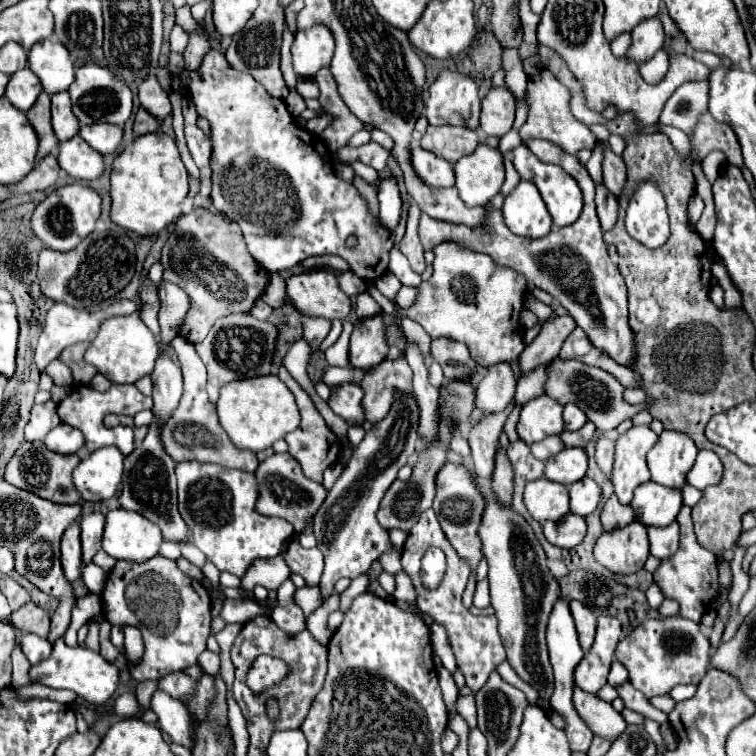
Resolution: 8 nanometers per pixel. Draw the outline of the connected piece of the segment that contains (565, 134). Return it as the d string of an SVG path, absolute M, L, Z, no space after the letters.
M543 70L535 76L529 78L529 86L527 86L527 106L529 106L529 114L527 114L527 122L521 126L519 134L521 140L527 142L531 138L545 138L549 142L555 142L557 146L561 146L565 152L569 154L577 154L583 148L593 148L593 144L597 142L595 134L583 124L579 122L569 108L571 102L571 92L567 86L563 86L553 72Z

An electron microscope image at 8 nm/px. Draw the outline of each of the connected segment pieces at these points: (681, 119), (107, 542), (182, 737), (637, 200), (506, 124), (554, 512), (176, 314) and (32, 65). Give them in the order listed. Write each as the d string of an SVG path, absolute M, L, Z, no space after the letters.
M709 80L685 82L667 100L659 122L642 128L640 132L654 133L659 131L659 126L675 126L691 138L701 114L707 112L707 104L709 104Z
M117 508L107 512L103 550L115 560L141 562L153 558L159 552L163 538L155 524L149 524L135 512Z
M155 692L151 710L159 718L159 728L171 736L171 742L193 748L193 716L179 700L171 700L163 692Z
M643 182L629 202L625 228L647 248L659 248L669 238L665 200L653 182Z
M491 88L487 96L483 98L483 108L481 108L481 130L487 136L497 136L501 138L507 134L513 126L515 120L515 98L513 94L505 88Z
M539 478L525 486L525 506L537 522L559 520L569 512L567 488L547 478Z
M163 280L159 284L159 300L161 300L161 310L159 310L161 342L169 344L177 336L179 326L183 324L185 312L189 310L189 298L179 286Z
M41 40L29 50L29 70L39 78L43 92L57 94L73 82L73 62L63 44Z

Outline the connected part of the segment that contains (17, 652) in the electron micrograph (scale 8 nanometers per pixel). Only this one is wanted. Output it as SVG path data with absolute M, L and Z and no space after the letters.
M16 645L12 655L12 686L18 688L21 686L29 685L32 681L29 678L29 668L31 668L30 662L23 654L19 645Z

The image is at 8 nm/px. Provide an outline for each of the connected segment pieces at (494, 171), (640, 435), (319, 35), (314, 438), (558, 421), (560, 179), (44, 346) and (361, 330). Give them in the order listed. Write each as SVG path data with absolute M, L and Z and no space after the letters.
M479 144L479 148L453 164L455 188L461 200L473 206L487 206L487 202L501 190L505 180L503 156L497 148Z
M633 426L615 442L615 466L611 482L621 504L629 504L633 490L651 480L645 456L655 444L657 434L649 426Z
M319 24L307 30L299 30L291 46L293 68L301 78L313 78L321 68L329 66L333 52L335 42L329 28Z
M284 366L279 368L277 375L287 384L287 388L293 392L295 402L297 402L297 406L299 406L299 414L301 414L301 424L299 424L299 428L293 430L293 432L289 432L289 434L285 436L285 442L289 444L289 454L301 464L301 468L303 468L303 472L305 472L307 478L311 478L311 480L315 480L315 482L321 482L325 468L331 466L333 462L337 462L337 456L339 456L339 440L337 440L337 436L329 430L329 426L325 424L323 416L319 414L319 410L317 410L317 406L313 404L313 400L309 398L309 394L291 378L291 375Z
M539 396L535 400L529 400L523 404L517 434L519 438L531 446L535 442L541 442L547 436L559 434L563 430L563 418L561 418L563 406L551 400L549 396Z
M525 144L517 146L517 148L511 152L511 160L513 160L513 164L515 164L519 176L525 178L525 180L531 180L531 182L537 186L537 190L541 192L543 202L545 202L545 206L547 206L547 210L549 210L549 214L551 214L555 226L563 228L563 226L573 224L573 222L579 218L581 208L583 208L581 190L579 190L577 182L575 182L563 168L559 168L559 166L555 166L555 164L545 164L545 162L537 160L537 156L535 156L533 152L529 152L529 148L527 148Z
M117 300L113 306L109 306L107 310L103 312L81 312L77 308L69 308L69 304L61 304L61 302L55 302L53 308L47 312L47 318L45 318L45 326L43 326L43 332L39 336L39 342L37 342L37 350L35 350L35 364L41 368L45 368L45 364L49 364L51 360L55 360L63 348L75 344L75 342L91 342L93 336L97 334L97 328L101 324L101 320L113 316L113 314L131 314L133 310L137 310L137 304L133 300Z
M379 316L355 324L349 340L349 364L367 368L383 362L387 356L387 342L383 338L383 322Z

